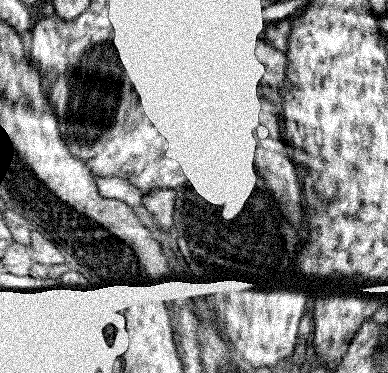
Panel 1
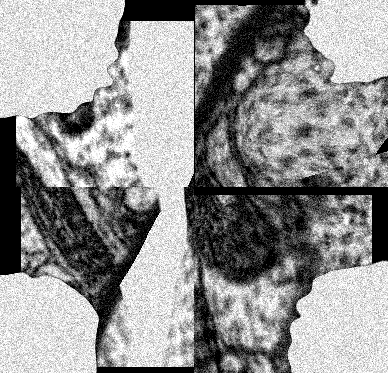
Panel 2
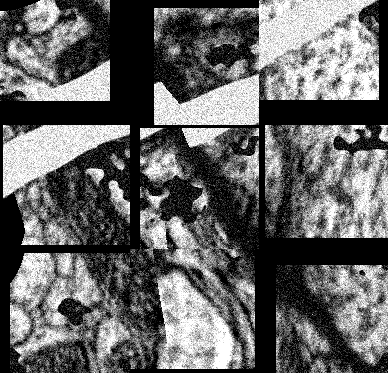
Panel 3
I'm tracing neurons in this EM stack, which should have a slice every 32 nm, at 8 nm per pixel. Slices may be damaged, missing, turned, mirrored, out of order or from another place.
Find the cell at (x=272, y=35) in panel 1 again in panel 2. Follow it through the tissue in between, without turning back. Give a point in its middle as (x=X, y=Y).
(x=269, y=48)

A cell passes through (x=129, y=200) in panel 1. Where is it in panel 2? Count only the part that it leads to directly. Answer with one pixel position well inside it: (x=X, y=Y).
(x=84, y=186)

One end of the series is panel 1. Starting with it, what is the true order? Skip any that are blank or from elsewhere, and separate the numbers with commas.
1, 3, 2

